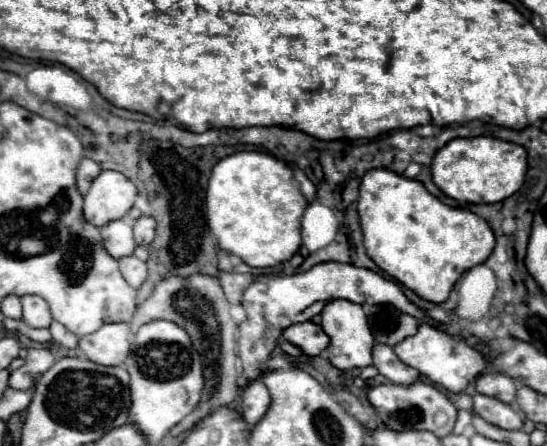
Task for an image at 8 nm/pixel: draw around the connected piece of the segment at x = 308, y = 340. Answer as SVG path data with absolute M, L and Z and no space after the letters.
M311 321L295 323L295 325L287 327L287 329L283 331L283 337L285 337L289 343L301 347L303 353L307 353L307 355L311 355L311 357L321 355L321 353L327 349L327 345L329 345L329 337L327 337L325 331L321 329L321 325L315 325L315 323L311 323Z

